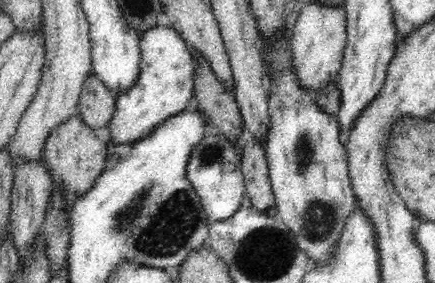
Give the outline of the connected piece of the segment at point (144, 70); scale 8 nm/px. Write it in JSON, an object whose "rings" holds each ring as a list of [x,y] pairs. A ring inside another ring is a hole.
{"rings":[[[155,26],[142,33],[139,75],[127,92],[117,94],[115,111],[107,123],[111,134],[108,143],[111,146],[138,142],[166,119],[193,105],[195,58],[189,49],[173,26]]]}

